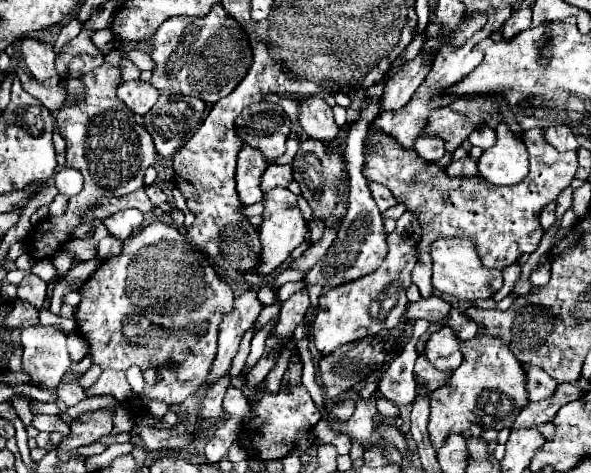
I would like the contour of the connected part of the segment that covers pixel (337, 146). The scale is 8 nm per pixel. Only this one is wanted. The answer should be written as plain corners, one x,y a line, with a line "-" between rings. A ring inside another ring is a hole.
337,135
333,141
321,141
325,145
325,153
343,153
345,151
345,135

